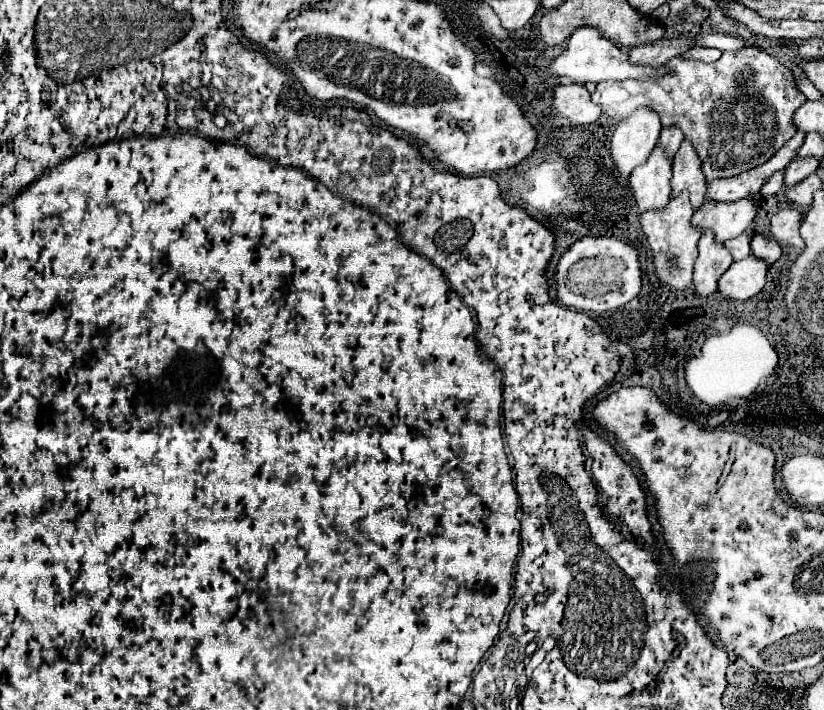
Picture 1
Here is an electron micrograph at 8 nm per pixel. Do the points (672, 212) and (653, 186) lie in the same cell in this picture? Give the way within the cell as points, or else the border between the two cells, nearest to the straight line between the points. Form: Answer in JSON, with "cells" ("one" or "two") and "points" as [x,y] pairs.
{"cells":"two","points":[[640,213],[644,213],[644,210],[662,209],[663,207],[665,207],[665,205],[667,205],[669,199],[672,196]]}

